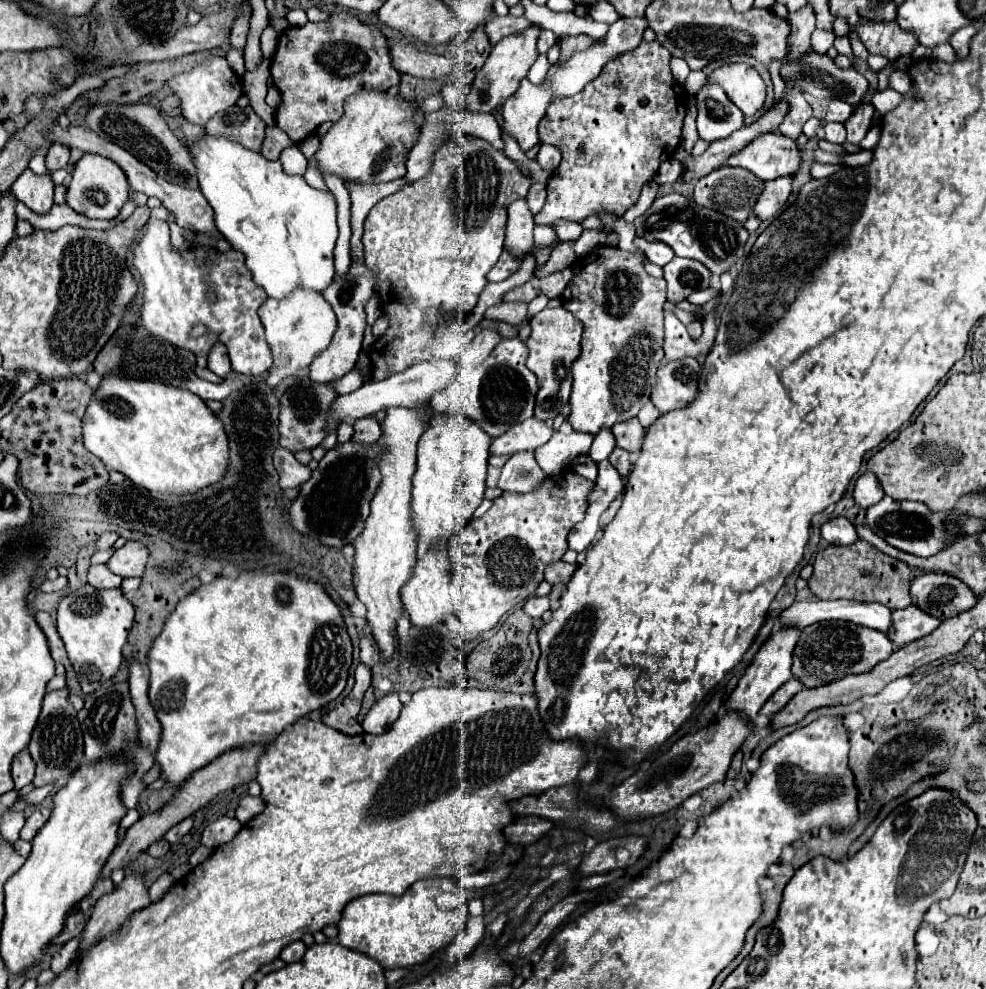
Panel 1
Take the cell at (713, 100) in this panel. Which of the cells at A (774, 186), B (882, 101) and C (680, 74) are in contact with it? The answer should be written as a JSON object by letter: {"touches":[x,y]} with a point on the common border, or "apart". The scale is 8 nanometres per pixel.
{"A":"apart","B":"apart","C":"apart"}

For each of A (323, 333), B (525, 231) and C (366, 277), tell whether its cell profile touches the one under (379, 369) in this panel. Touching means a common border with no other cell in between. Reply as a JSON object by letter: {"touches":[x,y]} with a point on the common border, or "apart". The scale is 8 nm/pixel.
{"A":"apart","B":{"touches":[507,218]},"C":{"touches":[374,275]}}

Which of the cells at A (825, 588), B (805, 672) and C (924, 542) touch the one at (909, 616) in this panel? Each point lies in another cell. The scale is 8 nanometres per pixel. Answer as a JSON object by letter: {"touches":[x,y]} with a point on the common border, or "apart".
{"A":{"touches":[901,608]},"B":{"touches":[890,640]},"C":"apart"}

